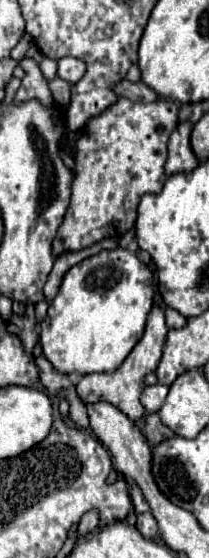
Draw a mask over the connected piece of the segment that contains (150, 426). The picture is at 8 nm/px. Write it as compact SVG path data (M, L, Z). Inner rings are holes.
M157 412L147 414L143 434L145 434L145 438L147 438L149 444L159 444L159 442L165 438L165 426L163 426L163 422L159 420L159 414L157 414Z

